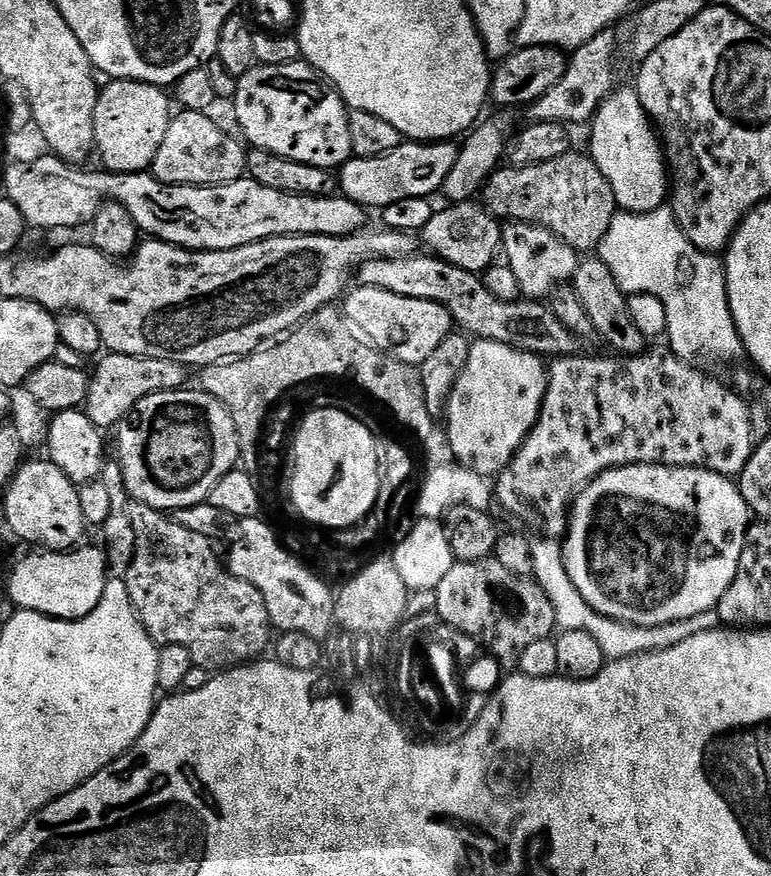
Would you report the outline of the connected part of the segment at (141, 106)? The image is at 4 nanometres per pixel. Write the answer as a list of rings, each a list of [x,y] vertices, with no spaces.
[[[112,80],[105,83],[100,89],[100,97],[98,98],[98,106],[94,110],[94,134],[96,135],[96,147],[95,151],[98,153],[98,160],[100,160],[105,169],[110,172],[146,172],[149,171],[154,162],[154,154],[158,154],[158,146],[162,146],[162,138],[166,138],[166,130],[168,129],[168,124],[172,120],[174,115],[173,109],[168,109],[168,100],[170,104],[170,96],[168,96],[163,87],[154,84],[143,84],[137,80]]]

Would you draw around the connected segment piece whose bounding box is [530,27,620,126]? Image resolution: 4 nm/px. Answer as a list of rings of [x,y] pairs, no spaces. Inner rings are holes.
[[[610,27],[605,32],[600,32],[594,38],[590,38],[590,42],[586,42],[571,53],[568,69],[562,82],[558,82],[554,90],[550,90],[531,105],[530,112],[532,112],[533,121],[558,122],[565,126],[587,125],[591,121],[596,115],[596,109],[614,91],[612,83],[616,80],[616,51],[620,48],[620,40],[616,37],[616,31],[615,27]]]

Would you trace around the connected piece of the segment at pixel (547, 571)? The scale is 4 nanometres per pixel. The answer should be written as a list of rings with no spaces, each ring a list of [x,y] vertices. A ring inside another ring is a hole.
[[[537,539],[532,546],[532,557],[534,558],[532,576],[536,583],[542,586],[546,598],[550,598],[550,606],[554,606],[557,625],[566,632],[582,630],[586,634],[590,634],[590,638],[595,638],[598,646],[602,646],[604,655],[609,661],[624,660],[627,656],[639,656],[641,652],[649,651],[651,648],[656,650],[669,648],[682,639],[680,624],[663,624],[661,628],[649,630],[634,628],[623,624],[620,620],[598,614],[598,610],[590,607],[586,598],[582,598],[582,594],[578,594],[578,586],[574,586],[574,582],[570,582],[570,574],[566,574],[561,545],[555,539]]]

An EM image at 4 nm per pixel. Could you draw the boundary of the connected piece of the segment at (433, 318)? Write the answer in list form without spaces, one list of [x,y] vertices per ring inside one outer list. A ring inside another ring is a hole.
[[[354,288],[342,300],[342,311],[349,325],[373,348],[387,352],[403,364],[424,364],[426,358],[430,358],[430,354],[438,350],[442,338],[454,331],[452,315],[438,302],[426,302],[422,298],[402,298],[402,294],[390,294],[390,290],[381,288]]]

